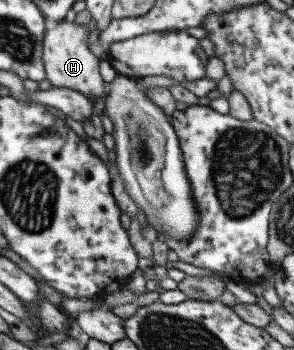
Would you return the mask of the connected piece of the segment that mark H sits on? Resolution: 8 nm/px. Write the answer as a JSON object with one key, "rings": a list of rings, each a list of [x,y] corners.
{"rings":[[[70,20],[47,25],[42,39],[41,59],[44,78],[48,80],[50,86],[76,91],[88,98],[92,105],[104,94],[106,83],[99,73],[100,60],[86,47],[86,26],[75,25]]]}

